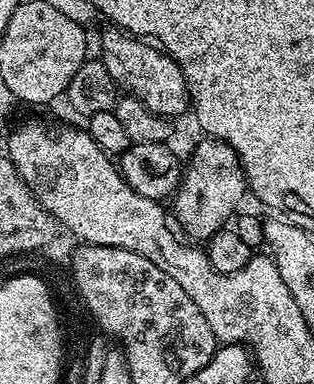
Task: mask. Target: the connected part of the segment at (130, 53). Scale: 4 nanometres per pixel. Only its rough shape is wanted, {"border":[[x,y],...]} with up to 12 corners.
{"border":[[121,29],[100,58],[129,98],[167,117],[191,106],[177,61]]}

